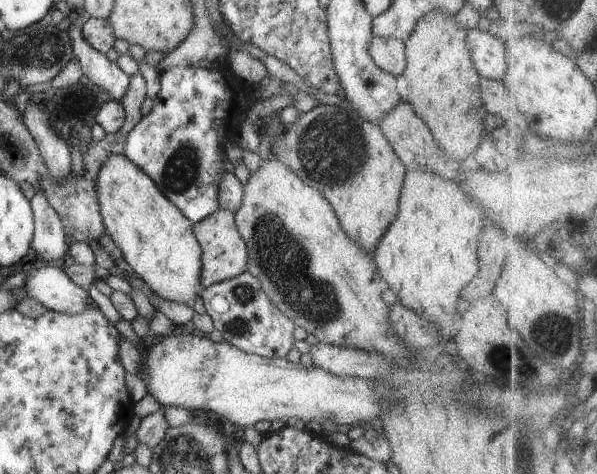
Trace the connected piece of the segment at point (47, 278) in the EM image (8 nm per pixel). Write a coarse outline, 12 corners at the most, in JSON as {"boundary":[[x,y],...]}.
{"boundary":[[43,266],[26,296],[46,309],[80,315],[95,302],[64,269]]}

